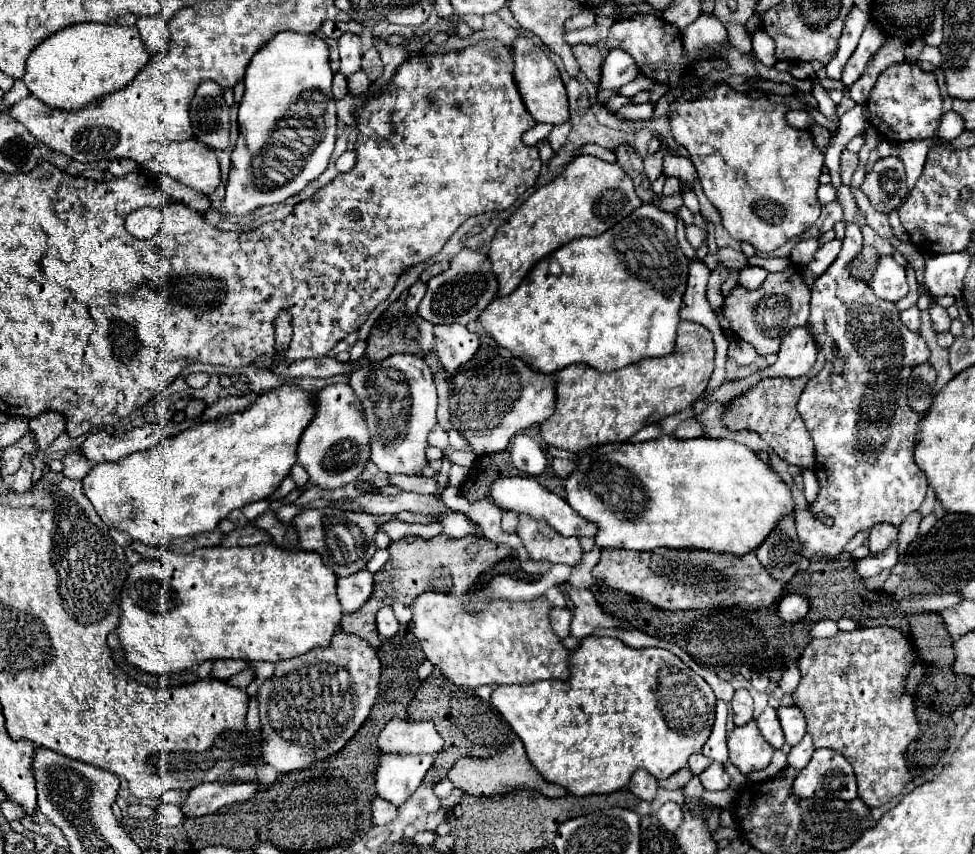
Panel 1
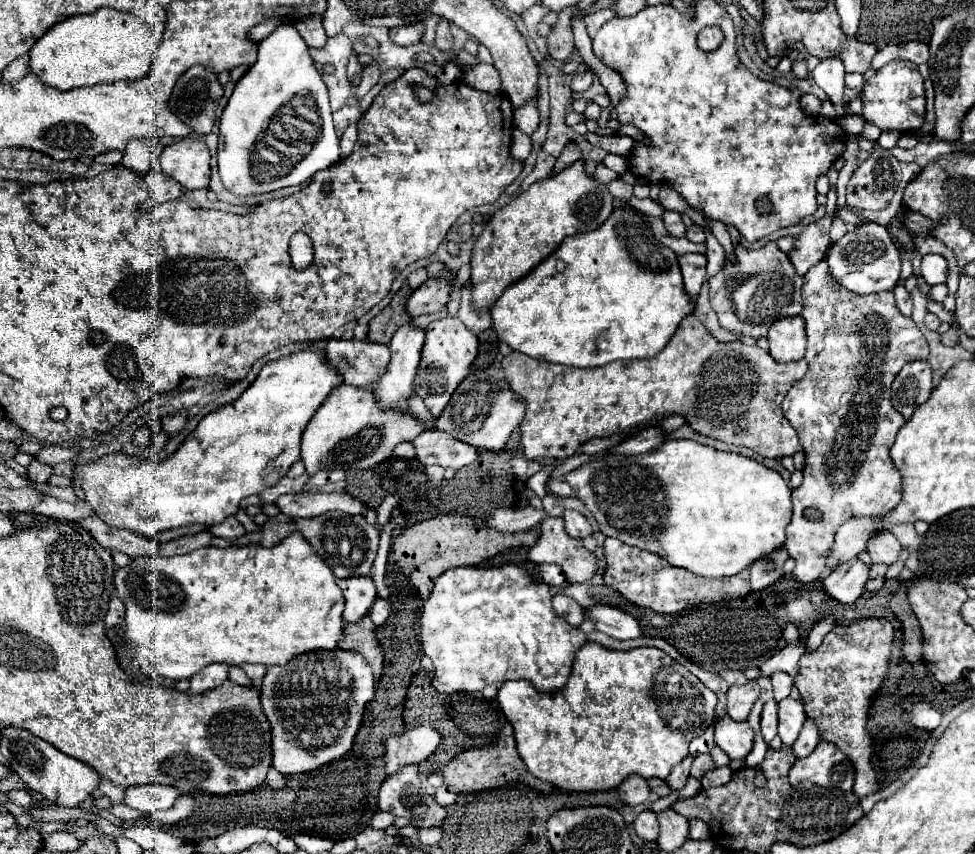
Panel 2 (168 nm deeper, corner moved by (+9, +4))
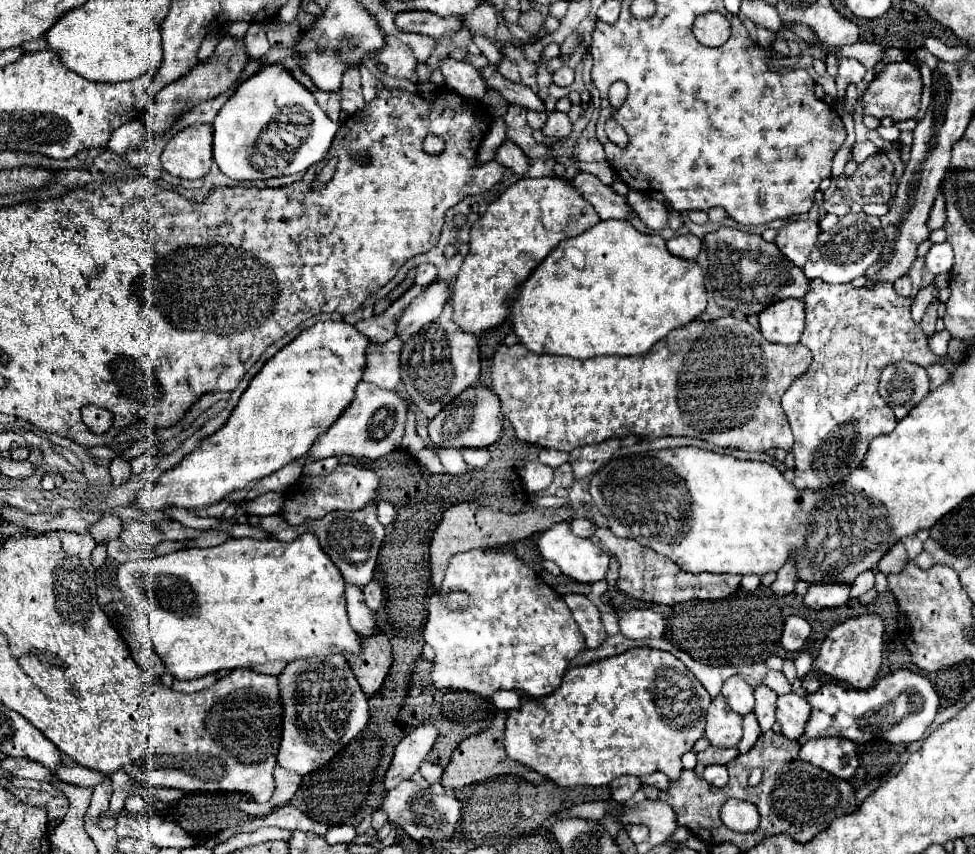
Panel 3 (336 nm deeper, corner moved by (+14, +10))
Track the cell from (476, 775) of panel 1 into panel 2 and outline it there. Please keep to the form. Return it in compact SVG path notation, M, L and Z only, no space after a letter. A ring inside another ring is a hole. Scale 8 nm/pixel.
M505 723L498 738L502 743L490 743L490 745L484 745L484 747L474 747L474 749L458 753L448 765L444 765L440 769L440 773L444 777L444 783L450 785L456 793L476 793L476 791L484 791L484 789L502 787L506 783L514 783L514 781L526 783L540 793L550 793L554 789L552 783L546 783L546 781L534 777L532 773L528 773L526 765L520 761L520 755L516 751L514 733L512 733L512 727L508 723Z

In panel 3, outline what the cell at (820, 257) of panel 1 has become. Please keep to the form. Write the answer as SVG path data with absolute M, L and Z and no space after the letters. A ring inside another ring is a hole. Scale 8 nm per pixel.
M789 221L777 231L775 243L785 257L789 257L797 267L803 267L817 241L817 235L817 221Z

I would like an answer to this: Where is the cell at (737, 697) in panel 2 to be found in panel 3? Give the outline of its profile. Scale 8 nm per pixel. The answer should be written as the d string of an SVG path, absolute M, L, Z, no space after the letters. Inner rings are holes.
M729 677L723 683L723 691L721 695L725 697L725 701L729 703L729 707L739 713L739 715L747 715L753 711L753 687L743 681L741 677Z

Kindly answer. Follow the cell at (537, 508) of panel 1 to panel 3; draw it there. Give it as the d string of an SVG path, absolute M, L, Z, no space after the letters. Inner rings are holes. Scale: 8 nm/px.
M573 519L571 521L571 531L577 537L593 537L595 529L597 529L597 525L593 521L589 521L589 519Z

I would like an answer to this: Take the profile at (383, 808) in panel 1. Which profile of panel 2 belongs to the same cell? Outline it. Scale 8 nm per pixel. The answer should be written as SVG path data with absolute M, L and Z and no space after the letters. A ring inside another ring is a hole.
M376 811L376 813L374 813L374 817L372 817L370 827L372 827L372 829L386 829L386 827L390 827L390 825L394 823L394 819L396 819L396 815L394 815L394 813Z

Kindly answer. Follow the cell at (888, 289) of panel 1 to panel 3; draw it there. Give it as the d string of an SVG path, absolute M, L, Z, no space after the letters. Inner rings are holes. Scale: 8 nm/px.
M863 211L849 213L839 219L839 223L819 233L813 251L809 253L809 261L803 267L807 279L823 279L825 283L849 283L855 277L863 275L871 263L879 259L879 249L883 245L883 229L879 217L867 215Z

